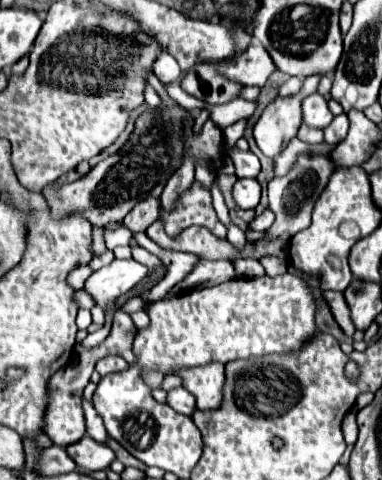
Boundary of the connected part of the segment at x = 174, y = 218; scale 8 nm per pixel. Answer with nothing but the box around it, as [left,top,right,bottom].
[162,182,226,240]

